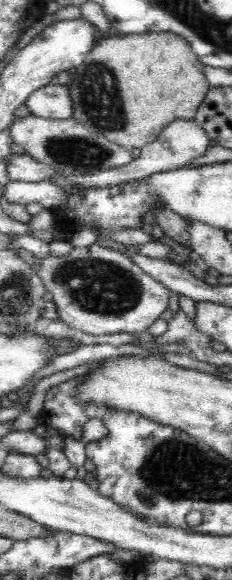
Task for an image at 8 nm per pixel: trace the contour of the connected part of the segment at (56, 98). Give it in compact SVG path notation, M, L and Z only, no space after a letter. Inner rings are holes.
M46 84L27 96L24 105L29 114L39 118L61 120L71 118L73 107L66 85Z

